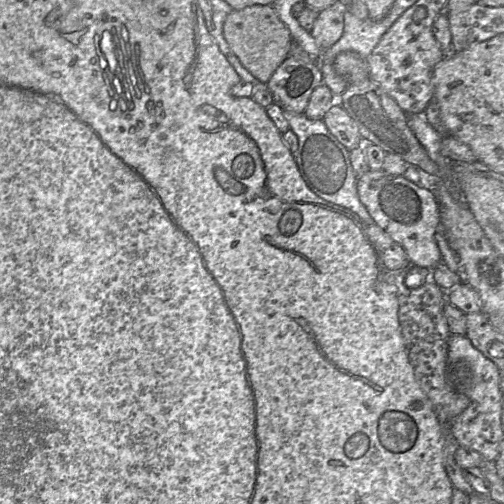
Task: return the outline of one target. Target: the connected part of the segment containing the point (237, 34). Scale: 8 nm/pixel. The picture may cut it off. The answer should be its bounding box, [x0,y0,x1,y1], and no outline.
[223,5,293,84]

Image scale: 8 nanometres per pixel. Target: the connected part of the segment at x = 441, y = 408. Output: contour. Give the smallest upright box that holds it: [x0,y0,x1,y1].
[384,265,475,494]

